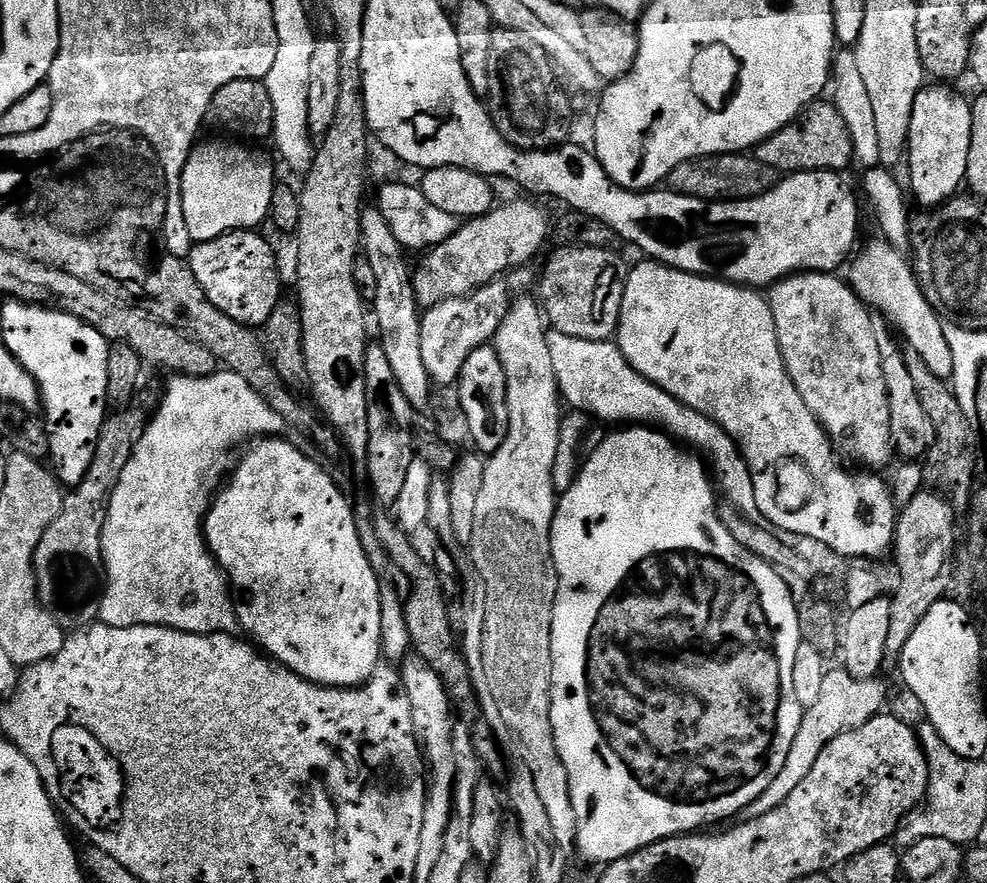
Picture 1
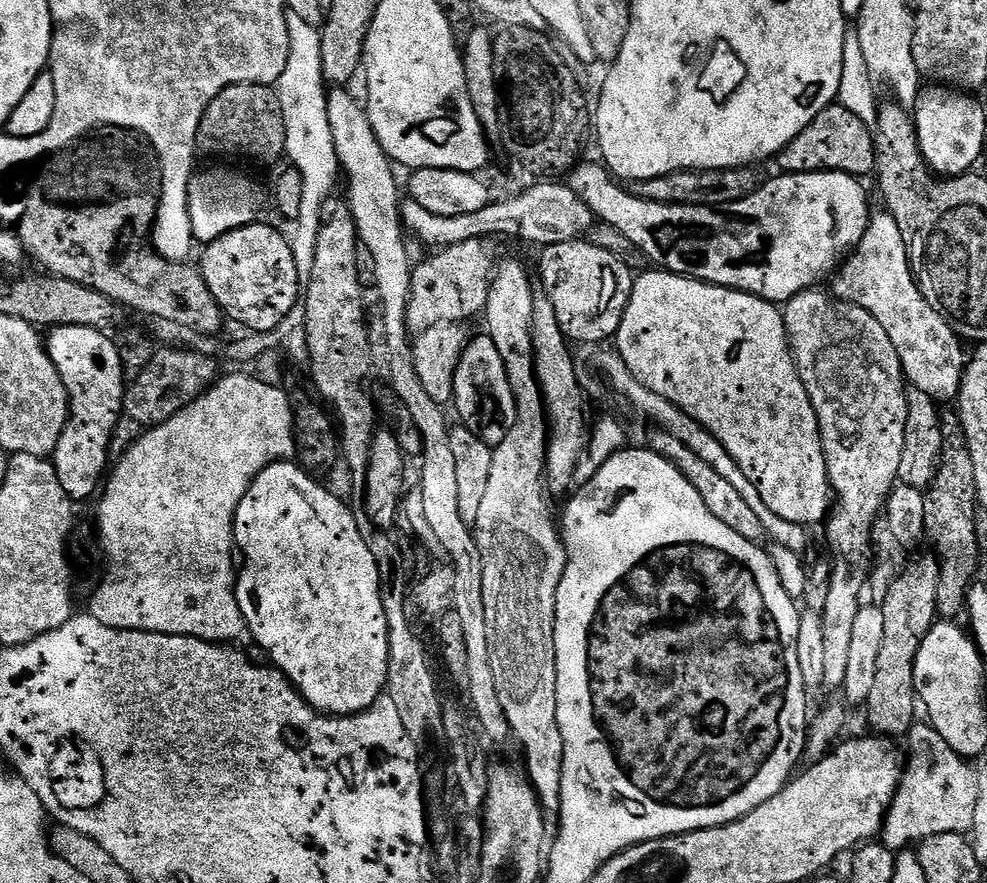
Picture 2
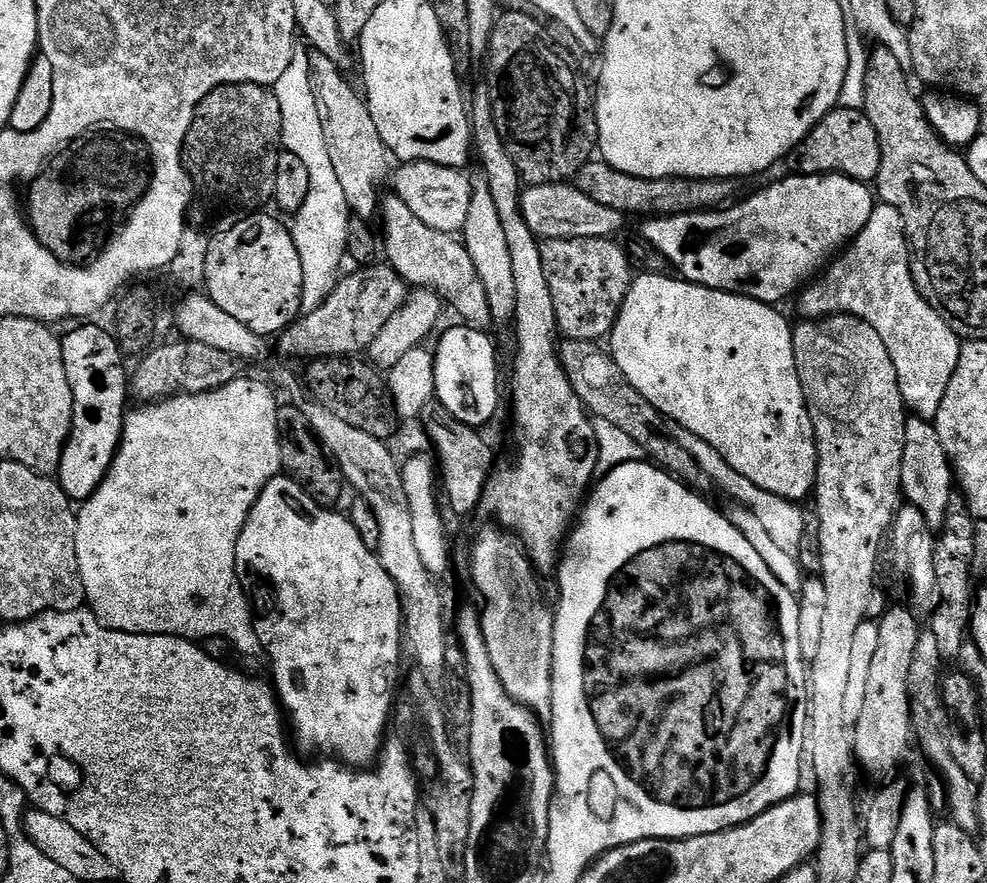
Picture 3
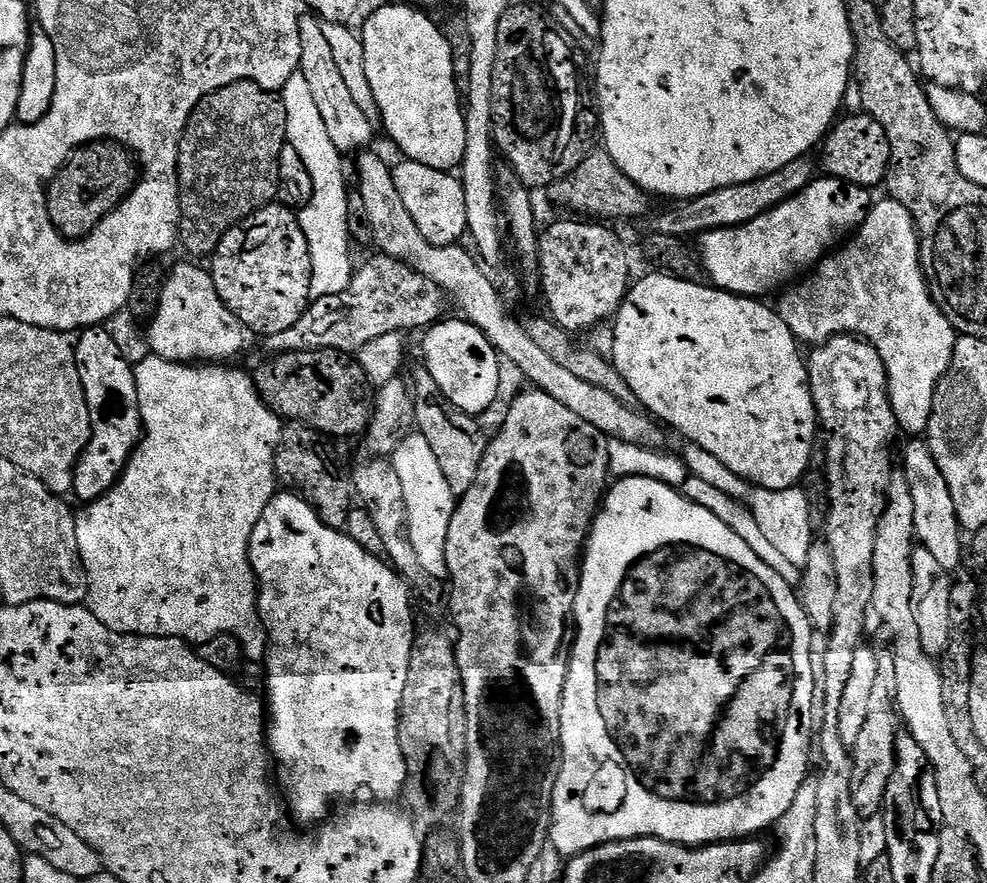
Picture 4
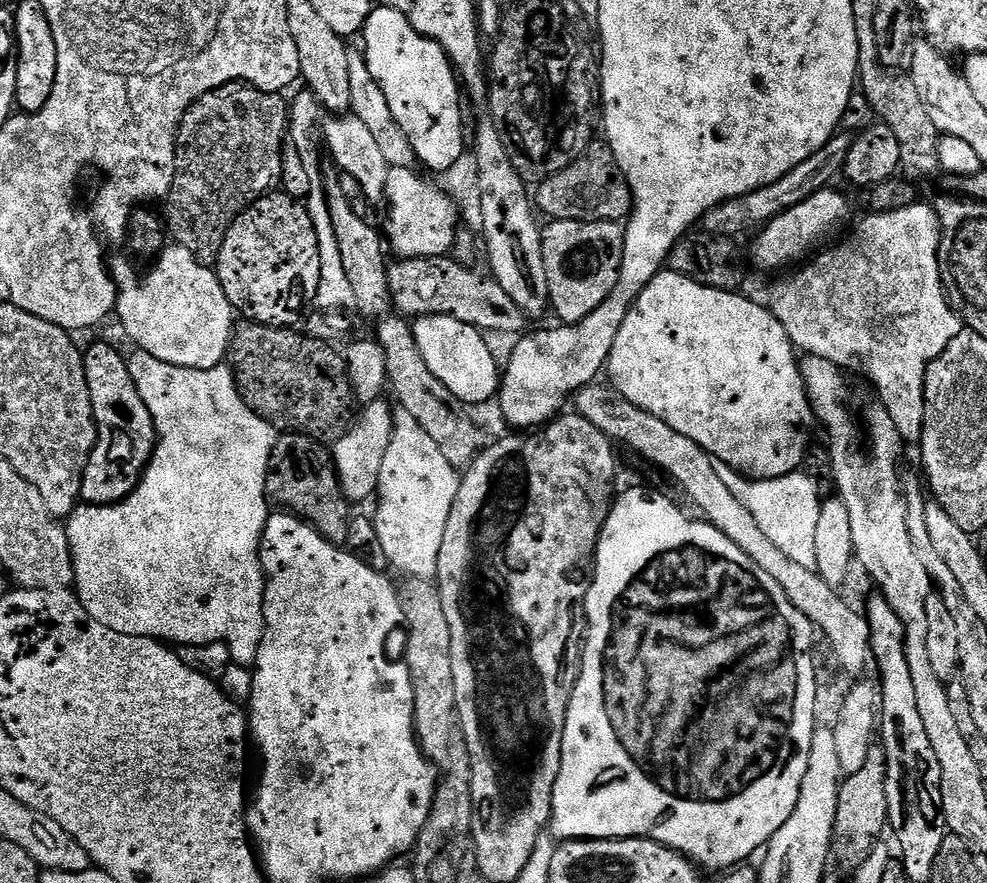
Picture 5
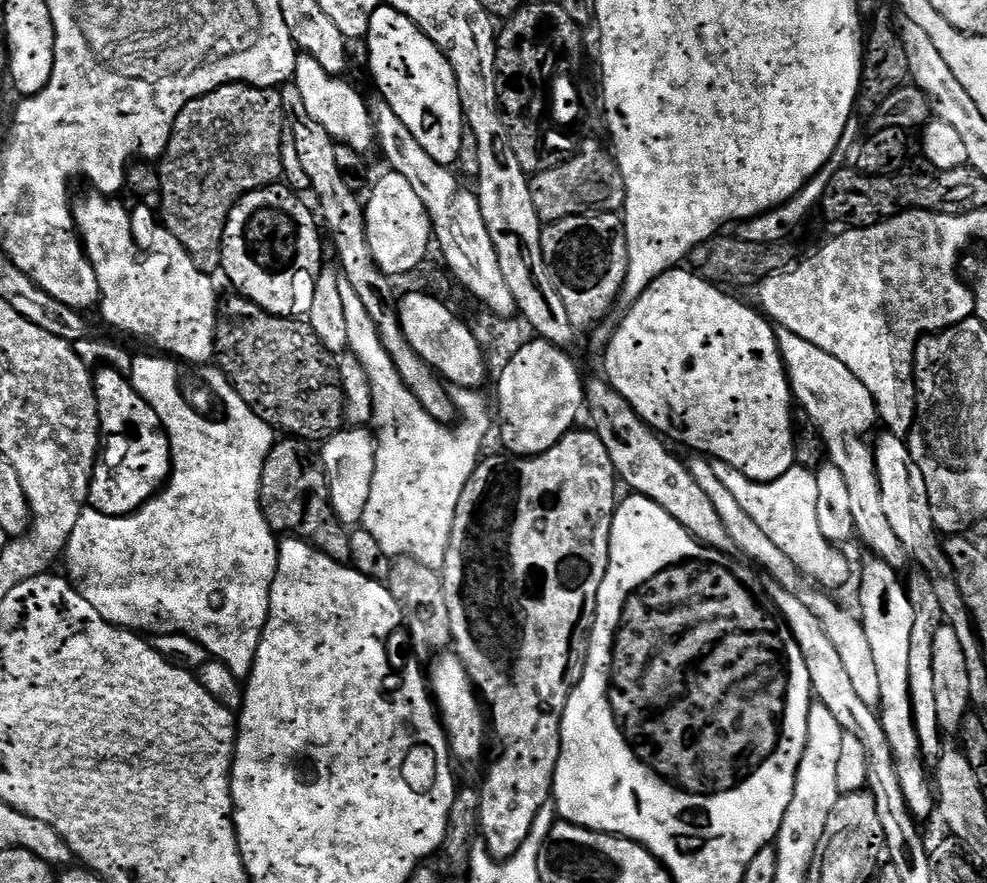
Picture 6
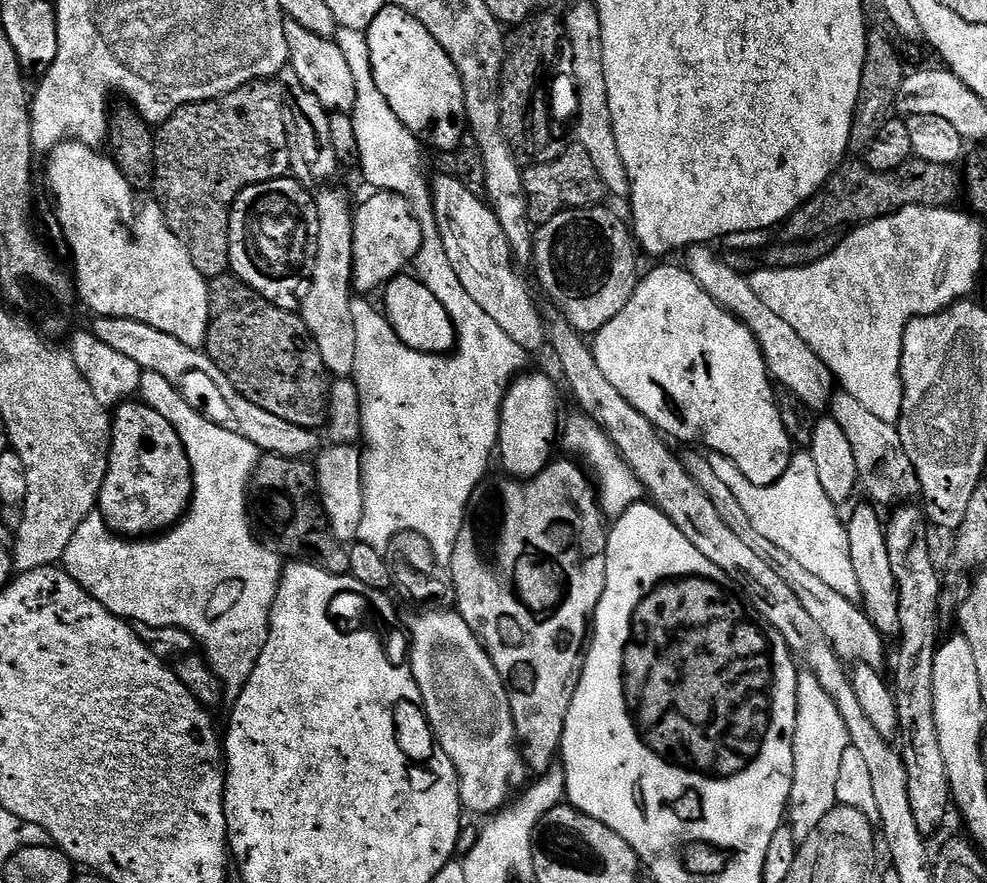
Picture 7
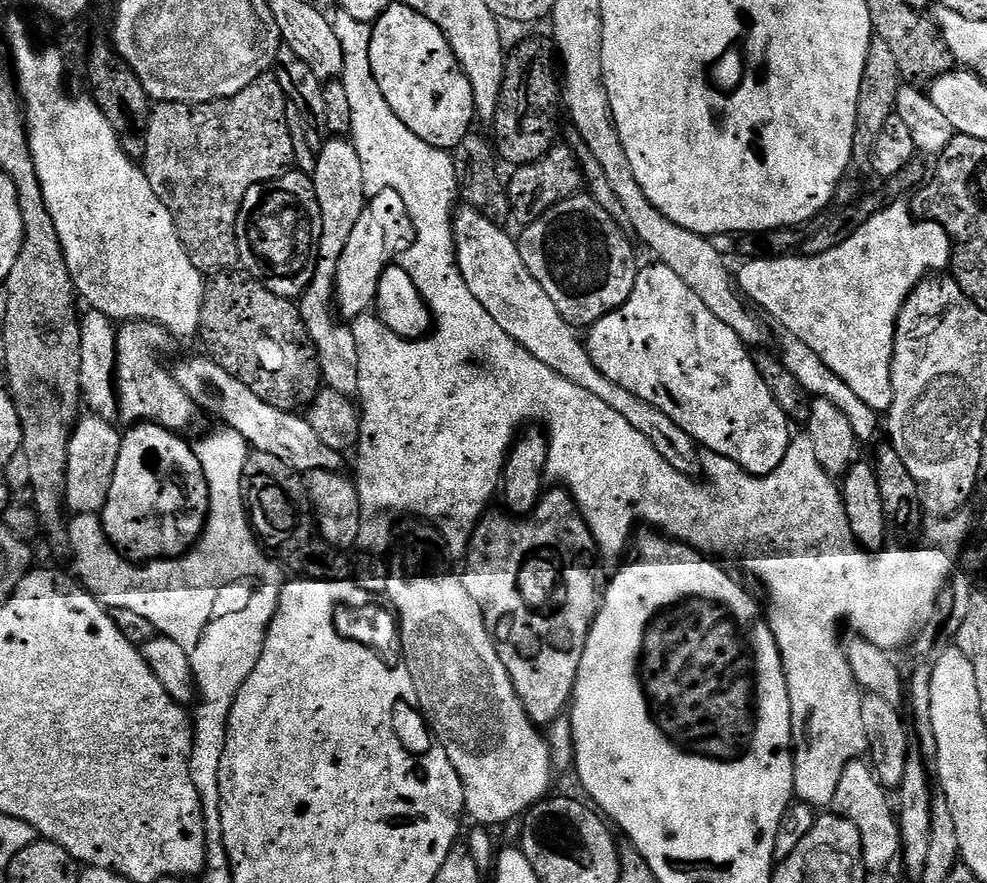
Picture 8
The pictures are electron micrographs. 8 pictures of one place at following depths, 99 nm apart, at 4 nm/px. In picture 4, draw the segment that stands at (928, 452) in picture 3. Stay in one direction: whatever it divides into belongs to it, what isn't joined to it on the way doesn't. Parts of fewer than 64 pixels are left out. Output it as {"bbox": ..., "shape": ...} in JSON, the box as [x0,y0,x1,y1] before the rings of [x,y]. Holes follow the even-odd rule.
{"bbox":[902,438,966,570],"shape":[[[912,438],[907,442],[902,471],[914,497],[914,530],[919,547],[930,550],[945,570],[952,570],[959,566],[963,556],[965,559],[966,544],[960,541],[962,529],[954,510],[954,498],[950,498],[950,486],[946,486],[946,478],[942,478],[942,470],[938,470],[938,462],[930,454],[927,439]]]}

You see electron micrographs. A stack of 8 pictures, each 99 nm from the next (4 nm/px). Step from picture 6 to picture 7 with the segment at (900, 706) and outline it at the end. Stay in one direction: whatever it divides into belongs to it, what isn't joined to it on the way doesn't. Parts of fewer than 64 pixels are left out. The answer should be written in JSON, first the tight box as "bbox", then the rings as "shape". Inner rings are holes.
{"bbox":[846,502,900,634],"shape":[[[863,502],[852,512],[852,517],[847,517],[846,527],[848,529],[848,541],[850,542],[850,558],[854,562],[854,574],[858,577],[858,586],[860,587],[859,599],[862,601],[862,607],[867,612],[870,622],[881,634],[899,633],[900,619],[898,618],[898,586],[894,582],[894,570],[890,570],[890,554],[886,554],[886,527],[885,521],[880,520],[880,516],[871,503]]]}

